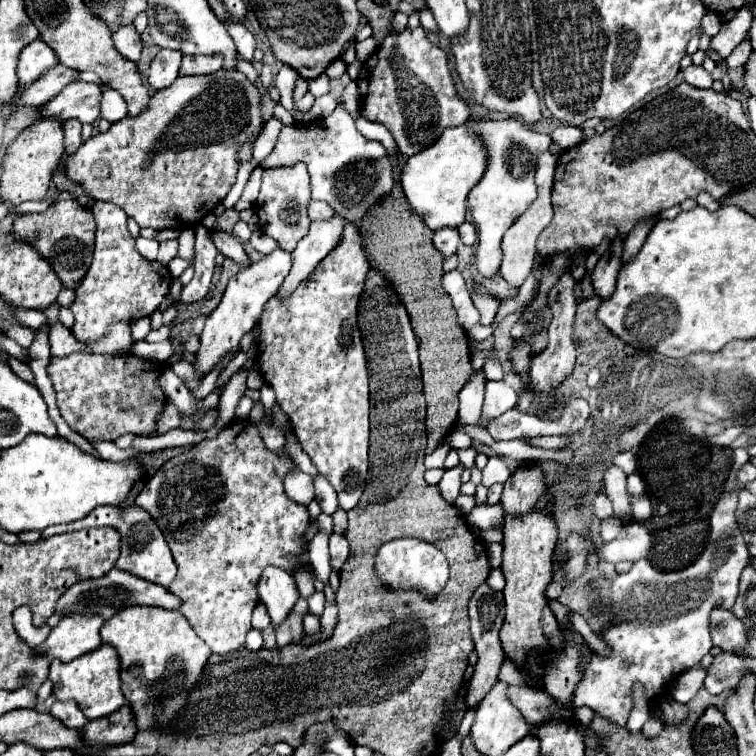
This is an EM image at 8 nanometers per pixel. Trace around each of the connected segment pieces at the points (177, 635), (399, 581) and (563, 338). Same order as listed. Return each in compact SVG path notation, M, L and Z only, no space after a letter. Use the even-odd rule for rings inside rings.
M128 607L104 623L100 637L112 645L120 657L120 683L132 707L136 733L146 729L166 729L186 707L190 691L202 677L212 651L192 631L190 623L176 611L160 607Z
M394 539L384 543L376 557L376 571L384 585L392 589L420 589L428 597L434 597L448 581L448 563L440 549L420 539Z
M562 275L558 283L548 293L548 307L552 311L552 321L548 327L548 345L546 349L532 361L532 385L540 393L552 393L566 375L572 373L576 363L576 351L574 351L574 339L572 339L572 327L574 327L574 313L576 313L576 281L572 275Z

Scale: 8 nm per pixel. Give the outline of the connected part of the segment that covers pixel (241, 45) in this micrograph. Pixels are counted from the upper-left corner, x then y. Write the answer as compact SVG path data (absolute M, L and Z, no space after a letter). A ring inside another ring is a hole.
M232 19L224 21L224 25L228 27L228 33L232 35L232 39L234 39L234 43L236 43L238 53L240 53L244 59L254 61L254 59L252 59L252 53L254 53L256 41L254 41L252 33L250 33L242 23L232 23Z

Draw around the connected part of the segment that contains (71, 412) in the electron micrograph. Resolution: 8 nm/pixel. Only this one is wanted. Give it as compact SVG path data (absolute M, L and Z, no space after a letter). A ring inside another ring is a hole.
M88 351L72 353L68 357L52 357L48 361L48 377L54 383L56 389L56 401L60 415L64 421L82 437L86 439L104 439L104 441L114 441L116 437L124 433L134 433L134 435L144 435L144 437L154 437L156 435L156 417L160 417L160 411L164 411L164 391L160 391L160 375L162 375L164 365L152 359L142 359L136 357L134 353L114 353L114 355L96 355Z

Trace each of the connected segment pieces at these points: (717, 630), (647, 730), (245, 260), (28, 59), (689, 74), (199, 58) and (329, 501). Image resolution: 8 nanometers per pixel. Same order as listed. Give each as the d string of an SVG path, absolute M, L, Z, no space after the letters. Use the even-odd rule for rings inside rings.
M716 607L710 613L712 643L724 651L736 651L748 647L748 633L738 627L738 619L724 607Z
M650 717L642 727L642 732L648 737L656 737L662 731L663 723L657 717Z
M214 233L214 243L216 243L216 247L218 247L218 251L220 251L222 255L230 257L230 259L236 261L238 265L242 265L242 267L252 265L248 253L244 251L242 243L240 243L236 237L228 237L228 235L224 235L224 233Z
M36 39L36 41L28 43L22 49L20 61L18 61L20 85L28 87L28 83L32 83L40 75L44 75L44 71L56 67L58 63L60 61L56 61L56 53L50 51L50 47L42 39Z
M690 65L682 71L684 81L694 85L694 87L702 87L702 89L710 89L712 87L712 77L710 73L702 67L702 65Z
M184 55L180 65L180 75L202 75L202 73L214 73L222 69L224 61L220 55Z
M318 475L318 477L314 479L314 487L316 487L316 501L318 501L322 513L332 515L332 513L338 509L336 491L332 489L332 485L330 485L322 475Z

